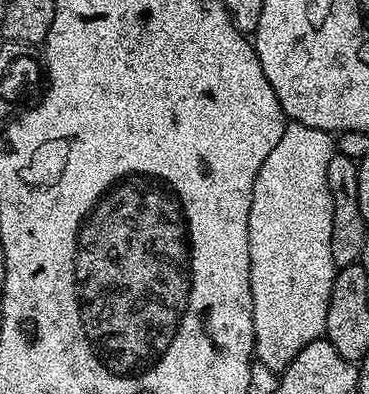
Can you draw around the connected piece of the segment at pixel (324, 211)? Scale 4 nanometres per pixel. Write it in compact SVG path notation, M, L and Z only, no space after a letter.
M290 122L284 136L268 152L256 184L252 188L252 208L248 212L250 241L250 287L252 288L252 324L254 356L270 370L281 372L308 344L323 337L328 320L328 300L336 267L332 260L332 192L328 192L328 160L336 153L331 131Z

